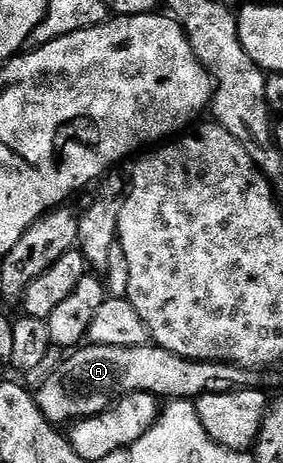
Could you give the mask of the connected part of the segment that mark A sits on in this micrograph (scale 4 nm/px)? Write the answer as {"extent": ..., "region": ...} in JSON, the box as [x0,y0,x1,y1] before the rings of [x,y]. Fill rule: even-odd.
{"extent":[35,343,264,427],"region":[[[87,343],[76,348],[68,357],[71,358],[64,363],[63,370],[53,374],[35,393],[35,402],[41,407],[45,419],[49,419],[56,427],[104,413],[130,393],[152,393],[160,399],[194,399],[206,393],[232,393],[235,389],[257,389],[264,384],[264,374],[254,369],[243,369],[240,365],[226,365],[220,361],[185,359],[181,355],[173,355],[173,351],[165,351],[154,343],[137,347],[105,347]]]}

